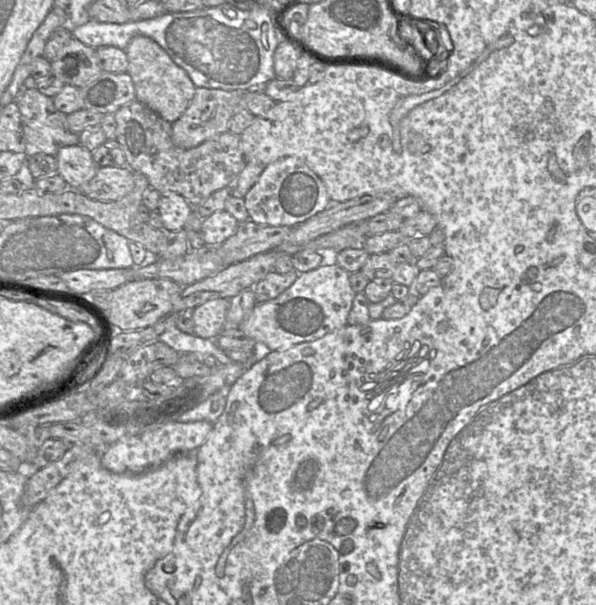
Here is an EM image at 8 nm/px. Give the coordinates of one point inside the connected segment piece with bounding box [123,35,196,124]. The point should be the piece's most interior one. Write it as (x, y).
(160, 84)

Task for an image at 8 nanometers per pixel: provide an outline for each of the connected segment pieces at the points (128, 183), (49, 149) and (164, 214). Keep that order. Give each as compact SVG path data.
M98 167L95 176L82 193L98 201L116 201L129 194L134 187L134 172L128 167Z
M21 87L13 102L20 112L27 157L39 153L56 156L61 148L79 144L78 134L67 128L67 115L55 108L53 98L37 89Z
M175 192L161 193L158 212L165 231L183 230L188 216L194 210L192 205Z

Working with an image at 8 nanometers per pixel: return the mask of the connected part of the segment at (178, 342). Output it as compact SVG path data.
M171 327L163 332L159 336L159 341L164 342L181 354L200 353L203 355L212 355L217 359L218 366L234 363L234 361L218 347L214 340L184 333L177 327Z

